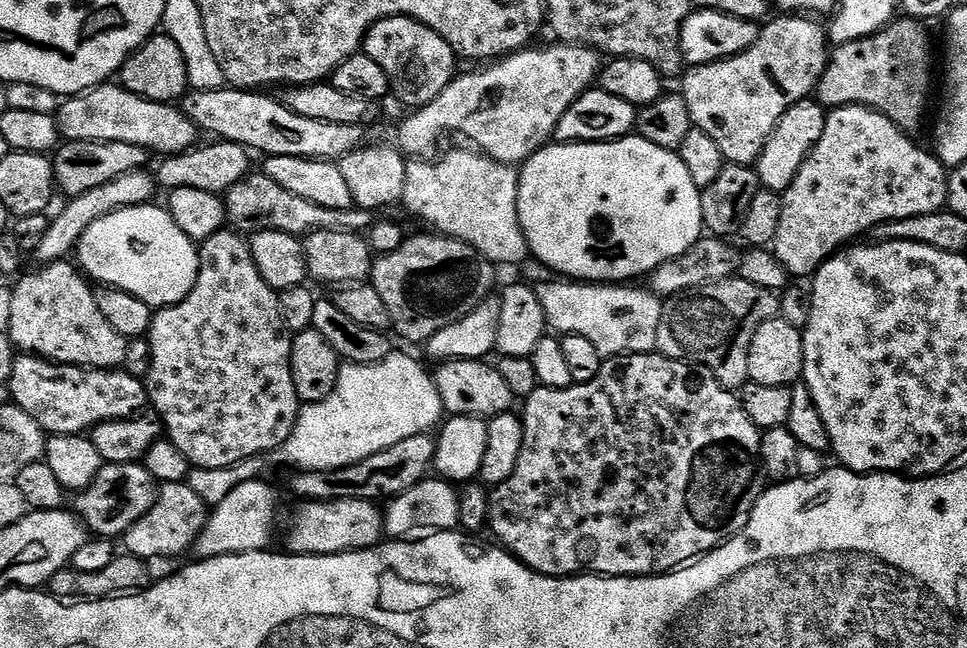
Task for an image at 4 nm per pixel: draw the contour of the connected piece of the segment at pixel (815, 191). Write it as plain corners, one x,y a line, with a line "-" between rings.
847,104
828,112
826,130
818,146
802,162
798,178
782,193
782,219
770,250
782,262
789,277
811,277
831,256
851,245
860,235
871,233
880,224
918,214
939,212
948,202
948,173
940,159
927,147
919,148
913,137
875,108

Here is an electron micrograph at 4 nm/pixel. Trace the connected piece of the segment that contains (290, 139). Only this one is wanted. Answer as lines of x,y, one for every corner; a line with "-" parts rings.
225,86
218,90
195,90
189,91
182,101
182,107
186,118
201,133
209,132
209,137
216,140
225,140
240,144
253,153
261,152
261,157
285,156
286,158
310,158
311,160
331,160
339,162
344,157
355,152
357,148
365,143
364,128
361,125
337,126
335,122
318,122
314,118
302,118
302,114
294,114
285,106
283,99
276,100
264,90
249,90
247,88
234,88

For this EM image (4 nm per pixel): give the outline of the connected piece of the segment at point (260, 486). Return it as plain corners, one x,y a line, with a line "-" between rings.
257,478
242,482
220,504
211,509
208,520
204,524
202,534
196,538
195,555
202,560
209,560
215,556
233,556
243,552
263,552
269,547
272,540
272,531
276,528
276,492
268,484
263,484
263,479

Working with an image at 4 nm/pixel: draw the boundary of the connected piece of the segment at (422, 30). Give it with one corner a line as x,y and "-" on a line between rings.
391,16
370,26
364,35
362,52
363,55
374,58
374,62
386,70
391,95
396,95
402,103
409,104
409,109
412,110
425,108
434,102
434,98
446,90
458,72
458,57
450,42
408,16

